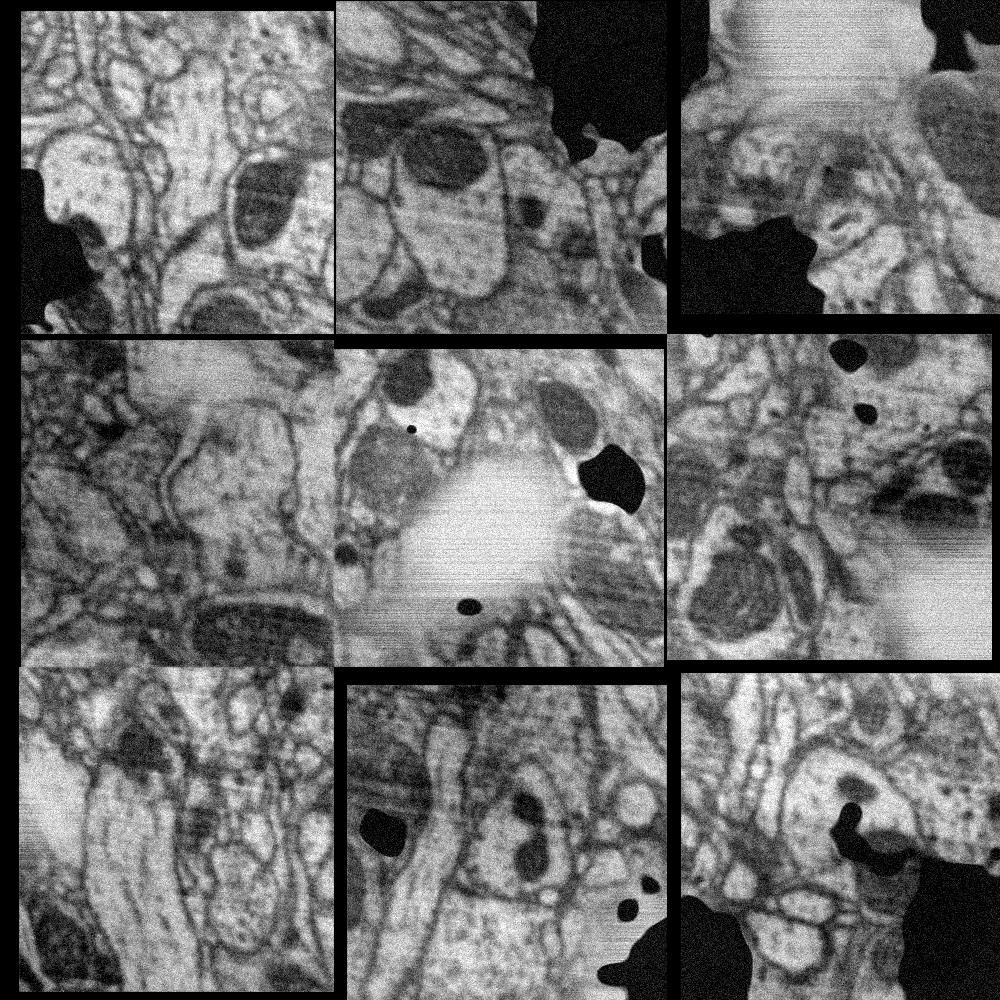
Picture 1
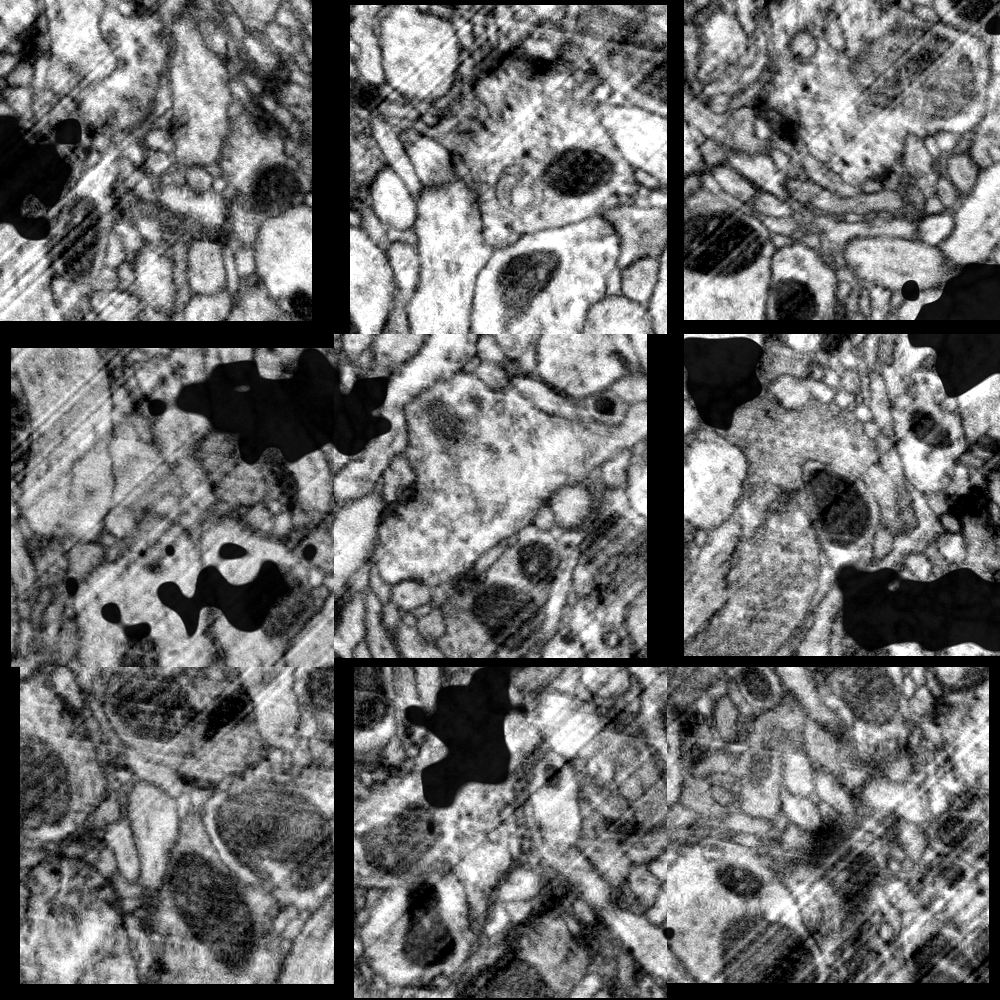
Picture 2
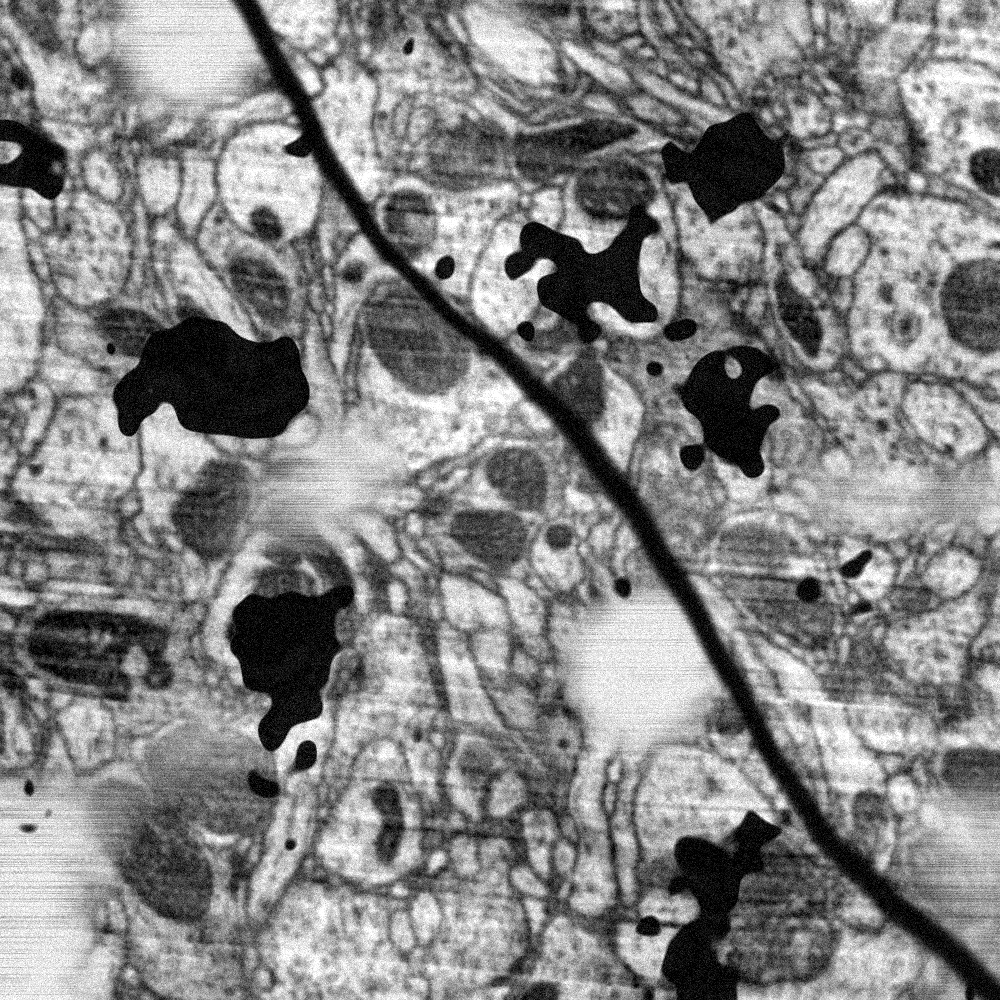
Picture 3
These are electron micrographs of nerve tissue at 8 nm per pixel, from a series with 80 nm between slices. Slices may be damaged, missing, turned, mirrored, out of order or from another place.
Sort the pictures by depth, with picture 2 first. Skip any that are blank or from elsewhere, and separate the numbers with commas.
2, 1, 3

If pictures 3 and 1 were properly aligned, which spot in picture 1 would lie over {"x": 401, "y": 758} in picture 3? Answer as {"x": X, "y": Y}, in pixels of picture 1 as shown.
{"x": 546, "y": 769}

